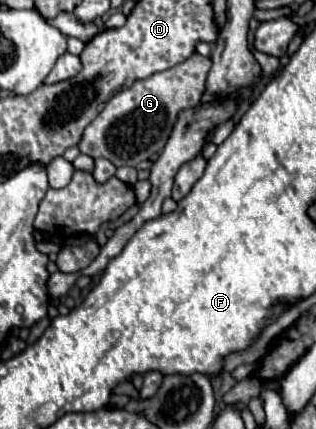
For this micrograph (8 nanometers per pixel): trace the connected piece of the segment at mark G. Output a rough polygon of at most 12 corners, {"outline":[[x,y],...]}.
{"outline":[[208,42],[182,64],[118,92],[78,144],[138,166],[180,110],[198,106]]}

